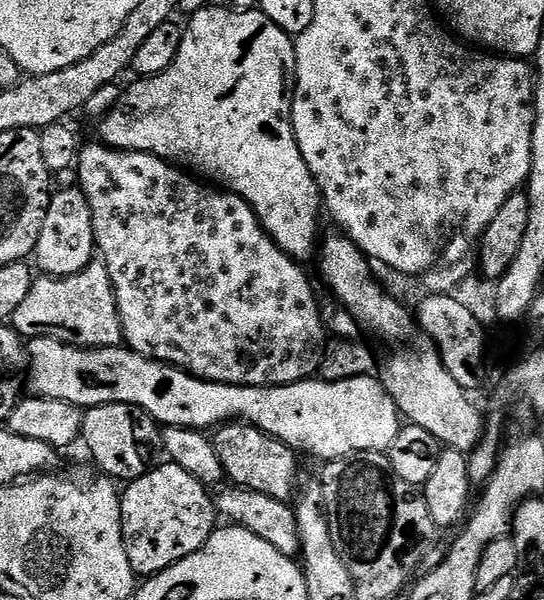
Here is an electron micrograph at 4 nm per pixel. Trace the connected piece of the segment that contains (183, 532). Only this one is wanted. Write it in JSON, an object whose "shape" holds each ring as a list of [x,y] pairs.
{"shape":[[[172,461],[162,462],[125,488],[120,500],[123,544],[137,577],[154,576],[204,548],[218,526],[215,499],[207,485]]]}

